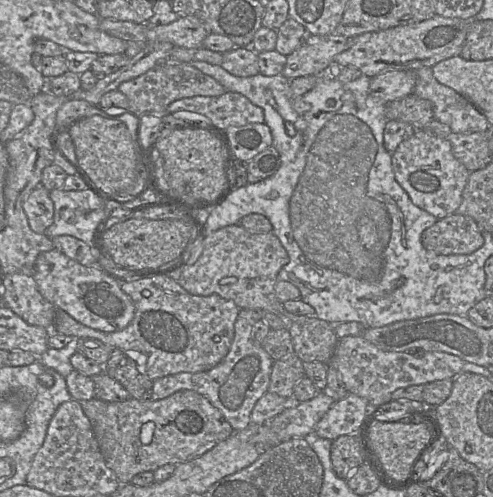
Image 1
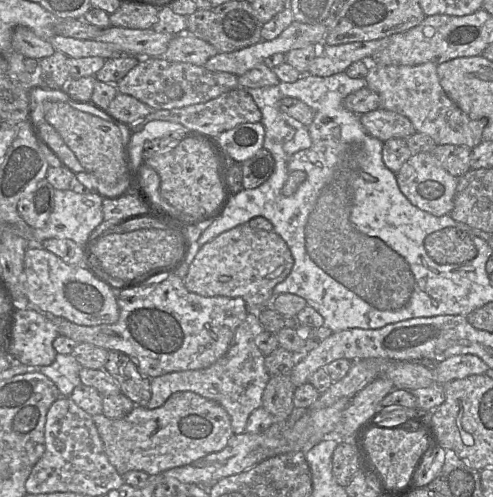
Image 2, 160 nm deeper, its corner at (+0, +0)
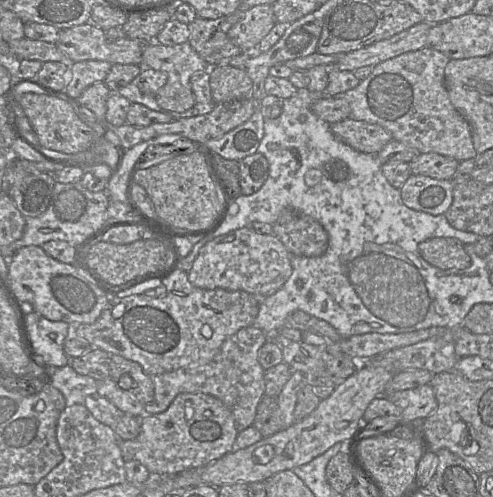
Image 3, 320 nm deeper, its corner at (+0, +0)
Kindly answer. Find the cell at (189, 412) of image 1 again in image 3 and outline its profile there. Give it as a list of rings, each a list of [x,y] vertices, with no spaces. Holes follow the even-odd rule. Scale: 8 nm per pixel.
[[[181,393],[164,412],[140,417],[138,436],[132,440],[119,440],[119,447],[125,462],[136,460],[150,471],[152,477],[167,477],[203,467],[232,452],[238,433],[231,410],[219,399],[204,393]]]

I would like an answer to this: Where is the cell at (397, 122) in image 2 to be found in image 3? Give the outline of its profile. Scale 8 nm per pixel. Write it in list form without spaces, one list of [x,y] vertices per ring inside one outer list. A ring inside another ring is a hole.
[[[351,118],[331,124],[331,130],[339,140],[363,153],[377,154],[393,140],[382,126]]]

